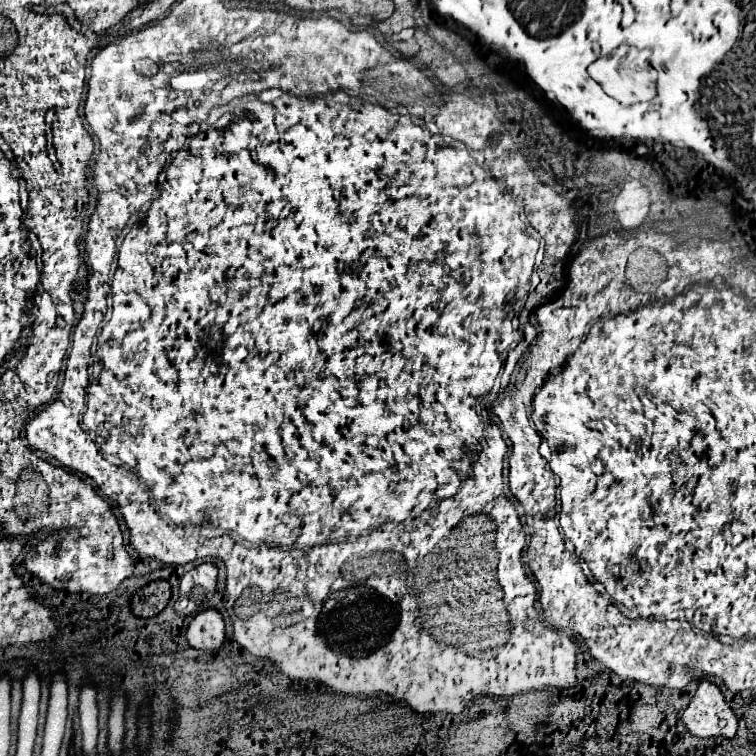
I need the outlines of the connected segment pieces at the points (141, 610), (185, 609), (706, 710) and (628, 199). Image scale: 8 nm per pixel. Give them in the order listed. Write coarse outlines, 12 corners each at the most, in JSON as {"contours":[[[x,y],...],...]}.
{"contours":[[[157,579],[131,599],[131,613],[155,617],[171,597],[171,585]],[[201,563],[181,579],[179,615],[197,613],[215,591],[217,567]],[[701,679],[681,721],[695,737],[733,737],[737,719]],[[627,181],[613,213],[625,231],[637,229],[649,211],[649,191]]]}

